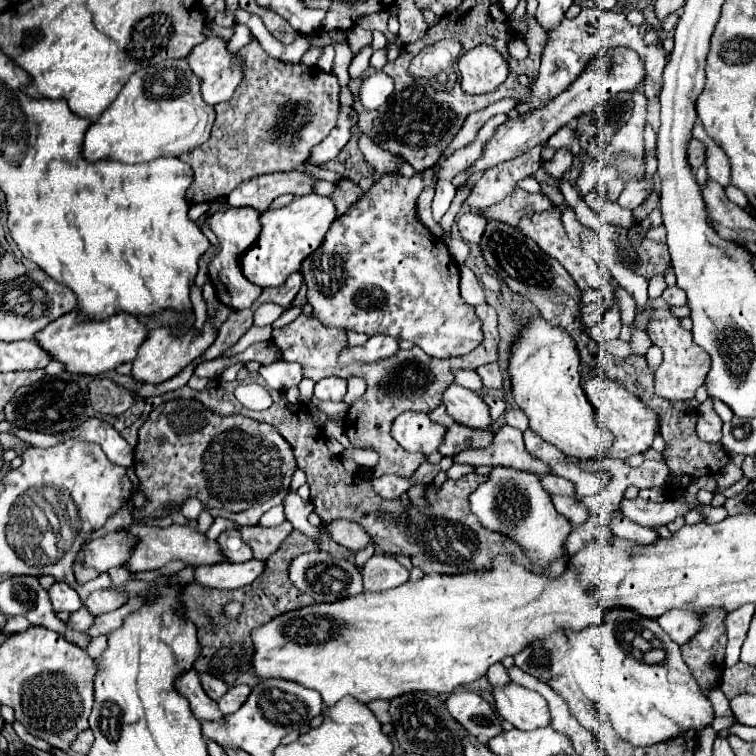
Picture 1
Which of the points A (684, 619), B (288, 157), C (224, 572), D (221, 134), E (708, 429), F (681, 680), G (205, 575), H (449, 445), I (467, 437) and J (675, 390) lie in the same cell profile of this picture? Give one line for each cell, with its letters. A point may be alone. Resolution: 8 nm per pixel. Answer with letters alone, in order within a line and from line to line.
A
B D
C G
E
F
H I
J

